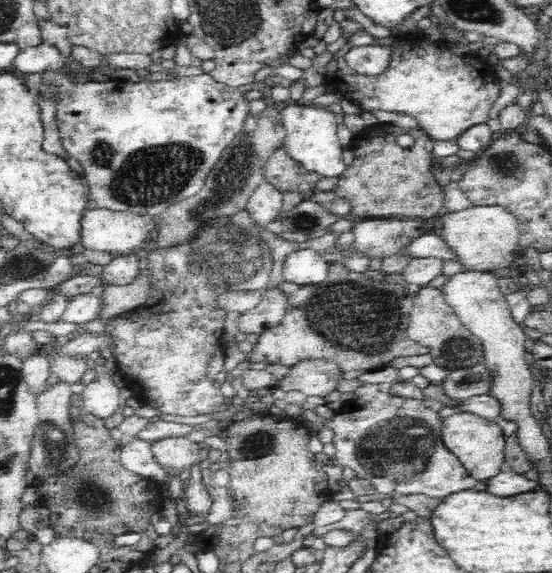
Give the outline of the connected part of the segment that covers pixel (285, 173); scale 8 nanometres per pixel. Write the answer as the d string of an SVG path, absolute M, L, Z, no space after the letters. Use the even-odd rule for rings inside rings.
M284 146L270 154L265 167L267 183L274 185L282 193L300 194L302 199L308 199L315 194L313 189L317 189L320 178L292 159Z

